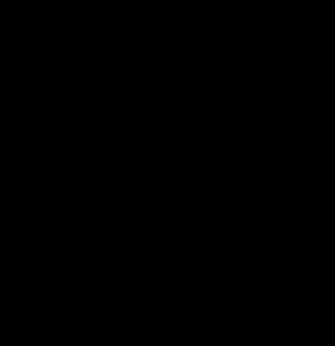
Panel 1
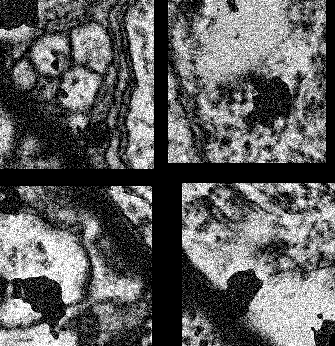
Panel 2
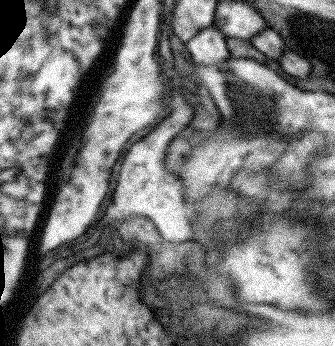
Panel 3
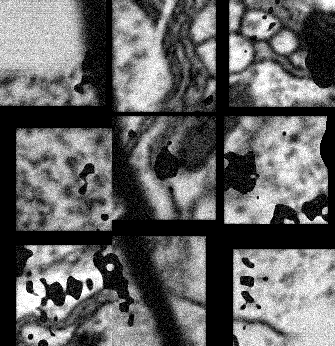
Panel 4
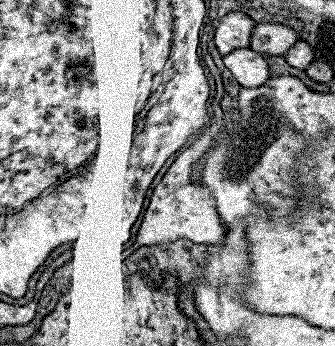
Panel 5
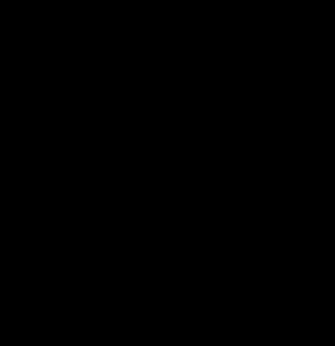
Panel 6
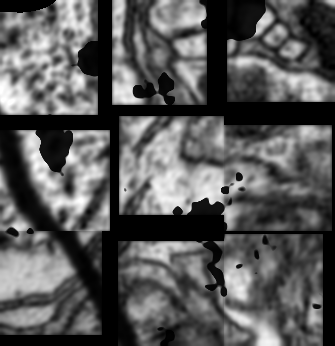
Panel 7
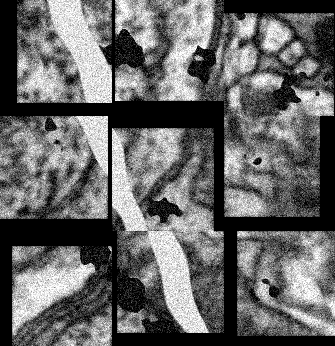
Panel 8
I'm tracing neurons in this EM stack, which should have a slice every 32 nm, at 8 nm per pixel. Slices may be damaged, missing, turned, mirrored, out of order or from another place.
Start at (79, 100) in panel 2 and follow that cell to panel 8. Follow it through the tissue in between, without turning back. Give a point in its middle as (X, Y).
(246, 59)

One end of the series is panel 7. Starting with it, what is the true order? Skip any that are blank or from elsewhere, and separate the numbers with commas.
7, 8, 3, 2, 5, 4

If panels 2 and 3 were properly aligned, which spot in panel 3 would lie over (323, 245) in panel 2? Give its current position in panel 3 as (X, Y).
(23, 218)

